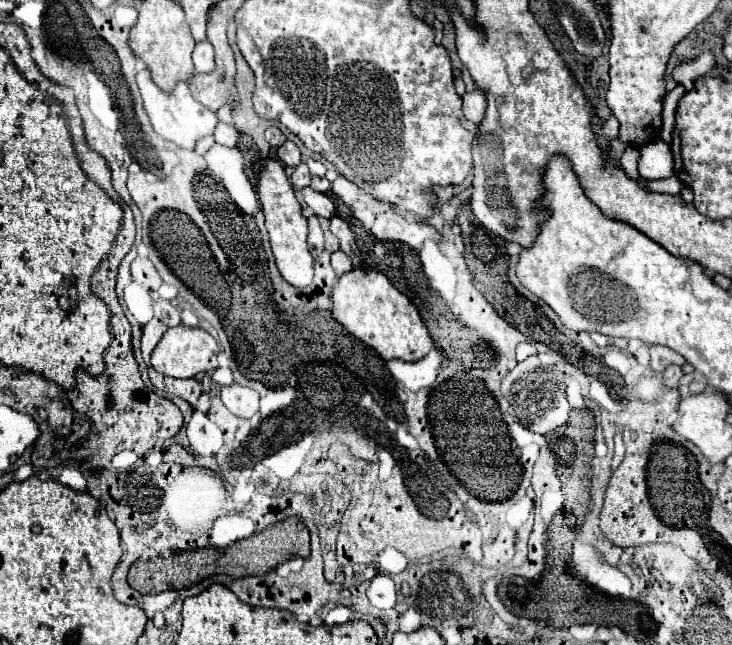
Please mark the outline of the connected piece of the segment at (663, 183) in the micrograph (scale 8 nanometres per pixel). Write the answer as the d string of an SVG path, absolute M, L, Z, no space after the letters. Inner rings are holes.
M676 176L664 178L664 180L652 180L652 182L646 180L646 186L648 186L648 190L662 192L662 194L680 194L680 190L684 188Z

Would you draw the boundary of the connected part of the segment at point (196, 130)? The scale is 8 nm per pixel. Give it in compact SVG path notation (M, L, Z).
M144 70L144 72L138 72L136 76L138 80L138 86L140 86L140 94L142 94L142 100L144 100L144 108L146 108L146 114L154 126L154 130L170 140L170 142L176 142L178 146L184 146L184 148L194 148L196 142L204 136L210 136L214 134L214 128L218 124L218 118L212 110L208 110L206 106L200 106L192 94L190 94L190 88L186 82L180 82L176 86L176 90L172 94L166 94L162 92L150 78L150 72Z

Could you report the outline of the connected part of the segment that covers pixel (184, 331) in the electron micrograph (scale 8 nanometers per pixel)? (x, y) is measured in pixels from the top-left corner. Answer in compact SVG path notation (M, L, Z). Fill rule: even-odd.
M176 326L172 330L164 332L164 338L156 344L156 350L152 350L150 364L172 378L194 378L196 374L212 374L218 368L218 344L216 340L200 330L200 328L184 328Z

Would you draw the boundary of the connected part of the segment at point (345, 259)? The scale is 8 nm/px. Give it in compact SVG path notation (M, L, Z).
M340 250L338 252L332 252L332 268L336 270L338 276L342 276L344 272L350 272L352 270L352 258L342 254Z

